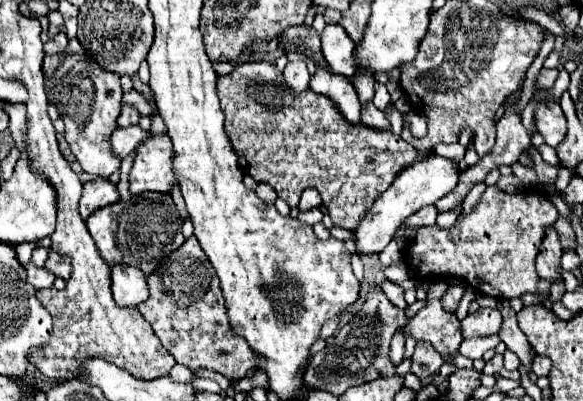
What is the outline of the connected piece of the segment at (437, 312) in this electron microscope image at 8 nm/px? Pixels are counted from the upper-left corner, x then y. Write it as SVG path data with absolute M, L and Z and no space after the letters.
M443 280L432 282L428 286L426 306L422 306L418 314L400 328L400 332L404 336L412 336L418 342L430 342L446 362L452 362L452 354L458 350L462 334L460 320L454 314L444 312L440 304L440 298L446 293L448 285Z

